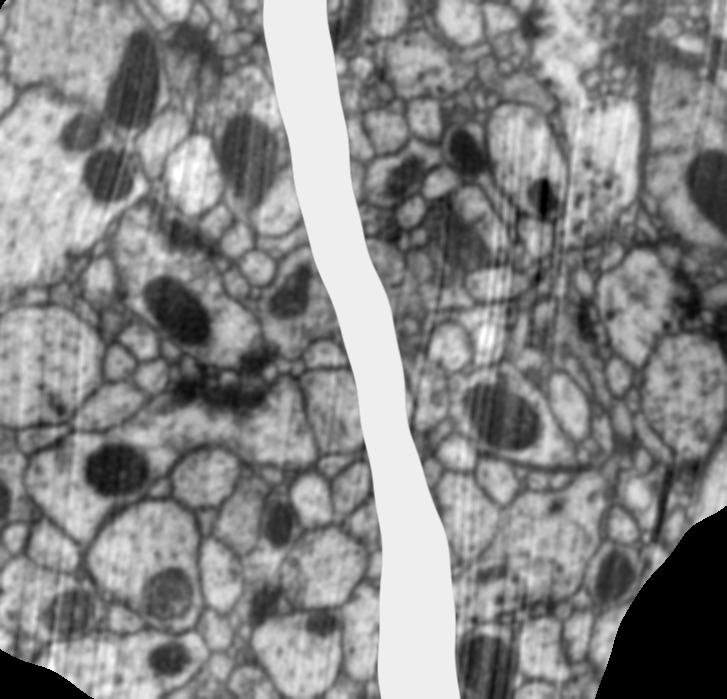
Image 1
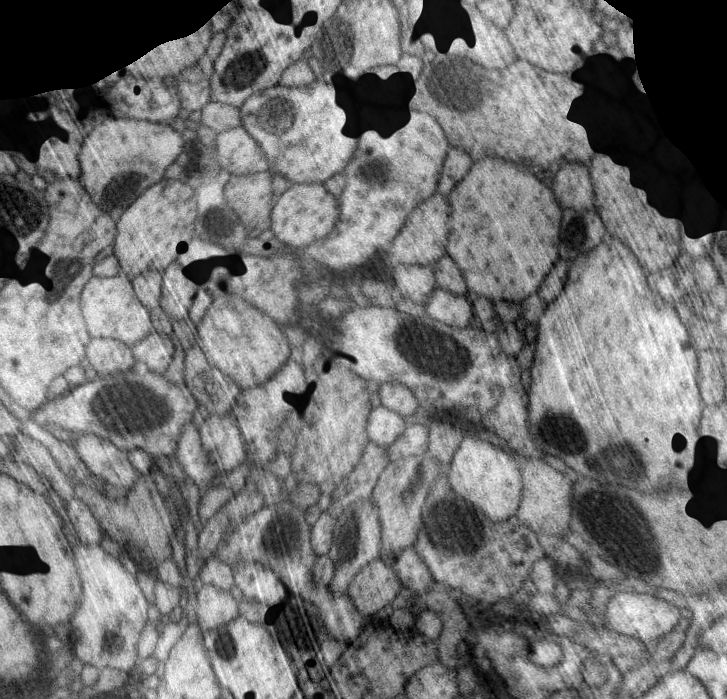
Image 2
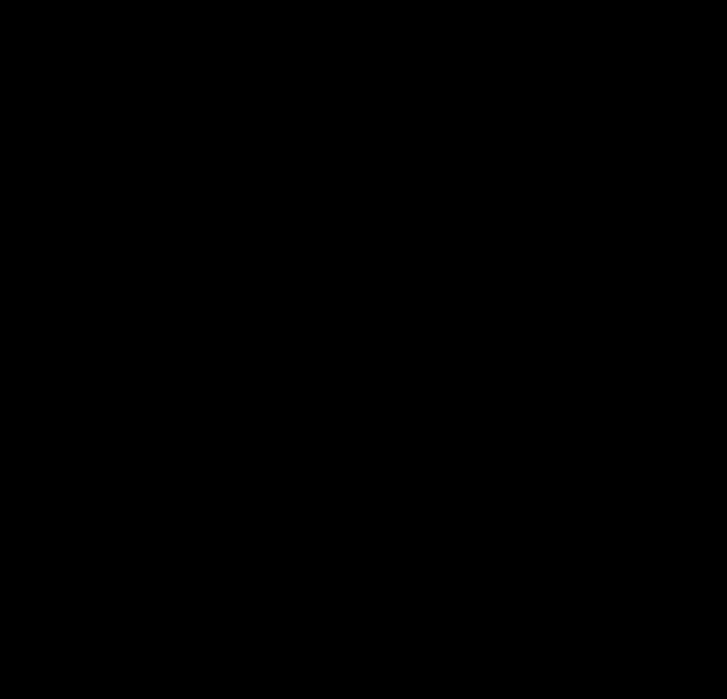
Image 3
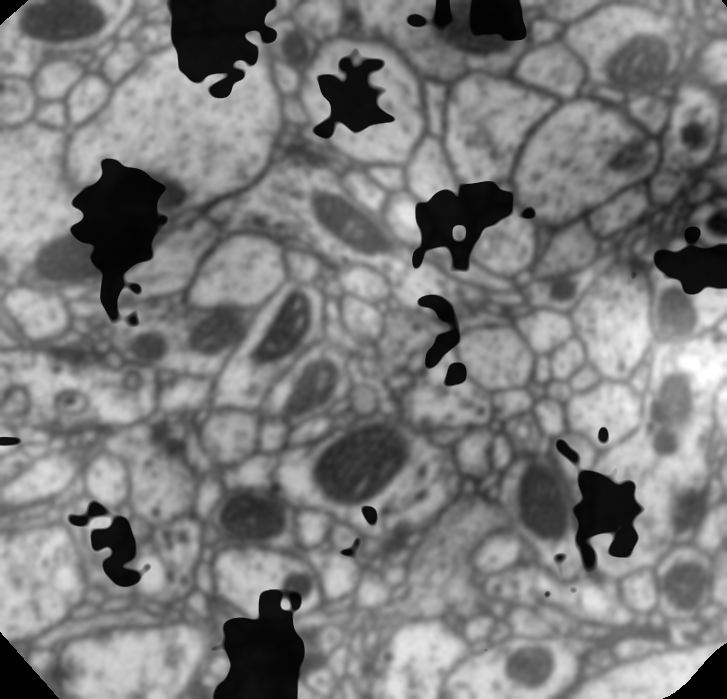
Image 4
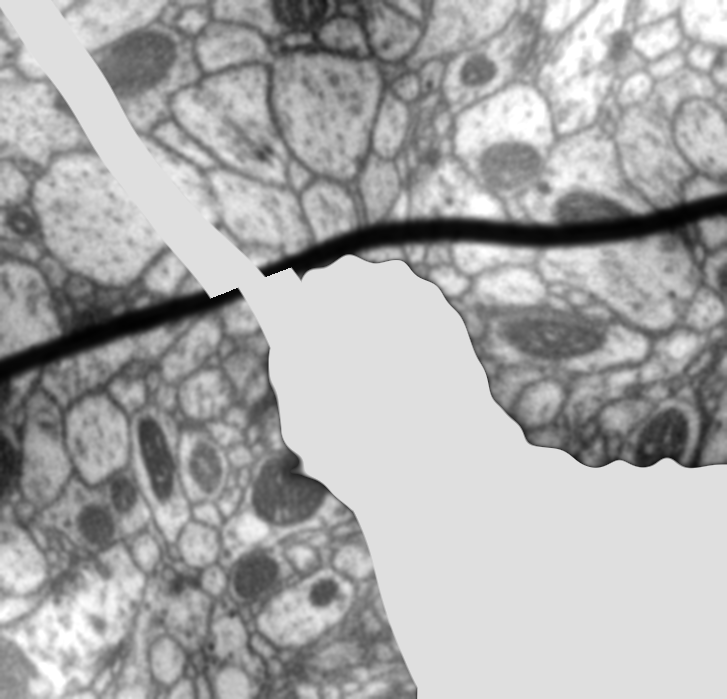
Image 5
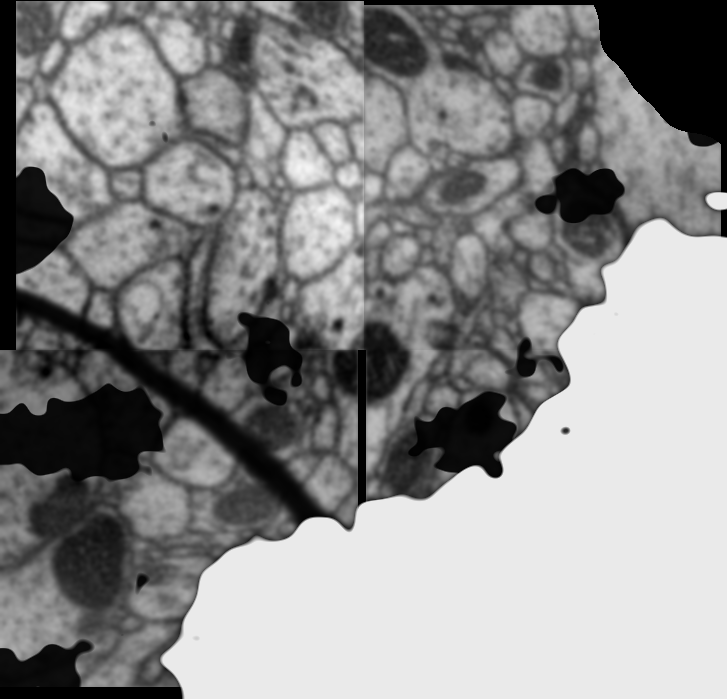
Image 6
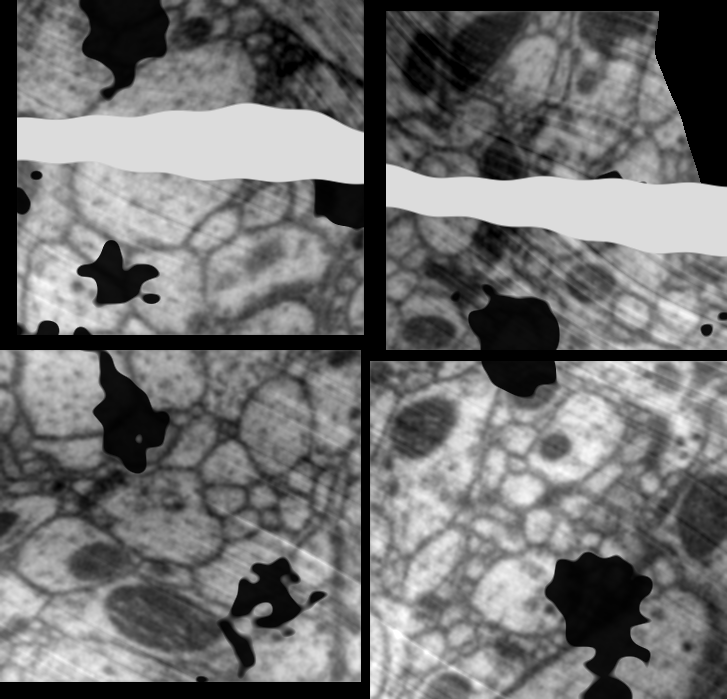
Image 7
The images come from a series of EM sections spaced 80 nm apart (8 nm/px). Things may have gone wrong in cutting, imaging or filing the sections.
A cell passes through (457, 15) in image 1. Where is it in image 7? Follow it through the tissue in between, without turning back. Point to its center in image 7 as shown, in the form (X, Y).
(679, 311)

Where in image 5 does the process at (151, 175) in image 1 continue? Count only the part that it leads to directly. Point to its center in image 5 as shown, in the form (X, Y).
(46, 463)

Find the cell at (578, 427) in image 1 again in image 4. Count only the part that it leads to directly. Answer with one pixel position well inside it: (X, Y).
(495, 553)

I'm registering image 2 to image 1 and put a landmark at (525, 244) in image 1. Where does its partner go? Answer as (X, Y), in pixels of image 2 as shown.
(214, 586)

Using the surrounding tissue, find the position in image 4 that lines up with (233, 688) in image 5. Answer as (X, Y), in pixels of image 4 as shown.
(151, 578)

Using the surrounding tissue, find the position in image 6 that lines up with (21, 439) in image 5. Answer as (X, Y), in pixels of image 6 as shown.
(115, 498)

